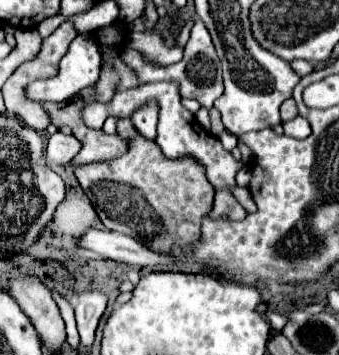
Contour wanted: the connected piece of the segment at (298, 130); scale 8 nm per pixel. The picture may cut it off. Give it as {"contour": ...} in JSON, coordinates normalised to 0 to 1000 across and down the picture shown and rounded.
{"contour":[[[876,327],[870,338],[853,338],[847,349],[835,349],[835,366],[841,366],[841,377],[847,383],[858,383],[858,389],[906,389],[912,377],[917,377],[917,361],[912,361],[912,344],[900,338],[900,332],[888,332],[888,327]]]}

